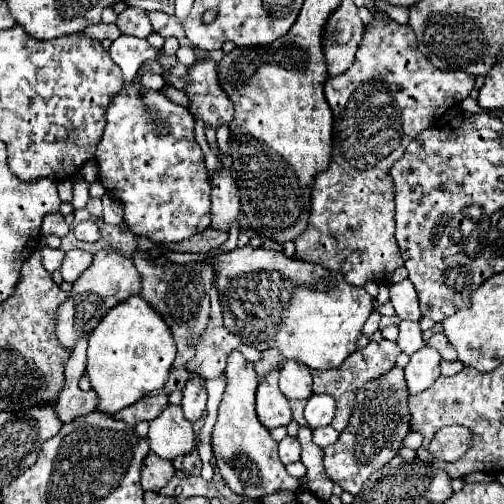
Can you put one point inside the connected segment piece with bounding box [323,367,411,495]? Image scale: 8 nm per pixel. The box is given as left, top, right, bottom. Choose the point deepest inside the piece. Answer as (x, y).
(380, 421)

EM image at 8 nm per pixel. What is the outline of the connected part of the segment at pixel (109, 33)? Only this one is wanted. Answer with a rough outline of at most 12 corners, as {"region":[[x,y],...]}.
{"region":[[99,23],[85,29],[85,35],[99,41],[115,41],[121,35],[116,24]]}

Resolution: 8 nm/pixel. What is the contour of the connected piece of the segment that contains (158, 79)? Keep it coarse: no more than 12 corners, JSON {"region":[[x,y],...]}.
{"region":[[143,73],[141,83],[147,89],[161,89],[165,85],[161,75]]}

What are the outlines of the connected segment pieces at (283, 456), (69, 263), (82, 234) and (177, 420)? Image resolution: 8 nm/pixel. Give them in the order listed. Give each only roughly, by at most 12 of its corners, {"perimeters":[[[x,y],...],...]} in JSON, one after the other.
{"perimeters":[[[285,437],[279,443],[283,465],[301,457],[297,437]],[[67,251],[61,265],[63,281],[75,283],[91,265],[93,255]],[[95,221],[77,223],[79,241],[95,243],[101,237]],[[169,405],[149,423],[155,455],[171,461],[195,447],[193,425]]]}

